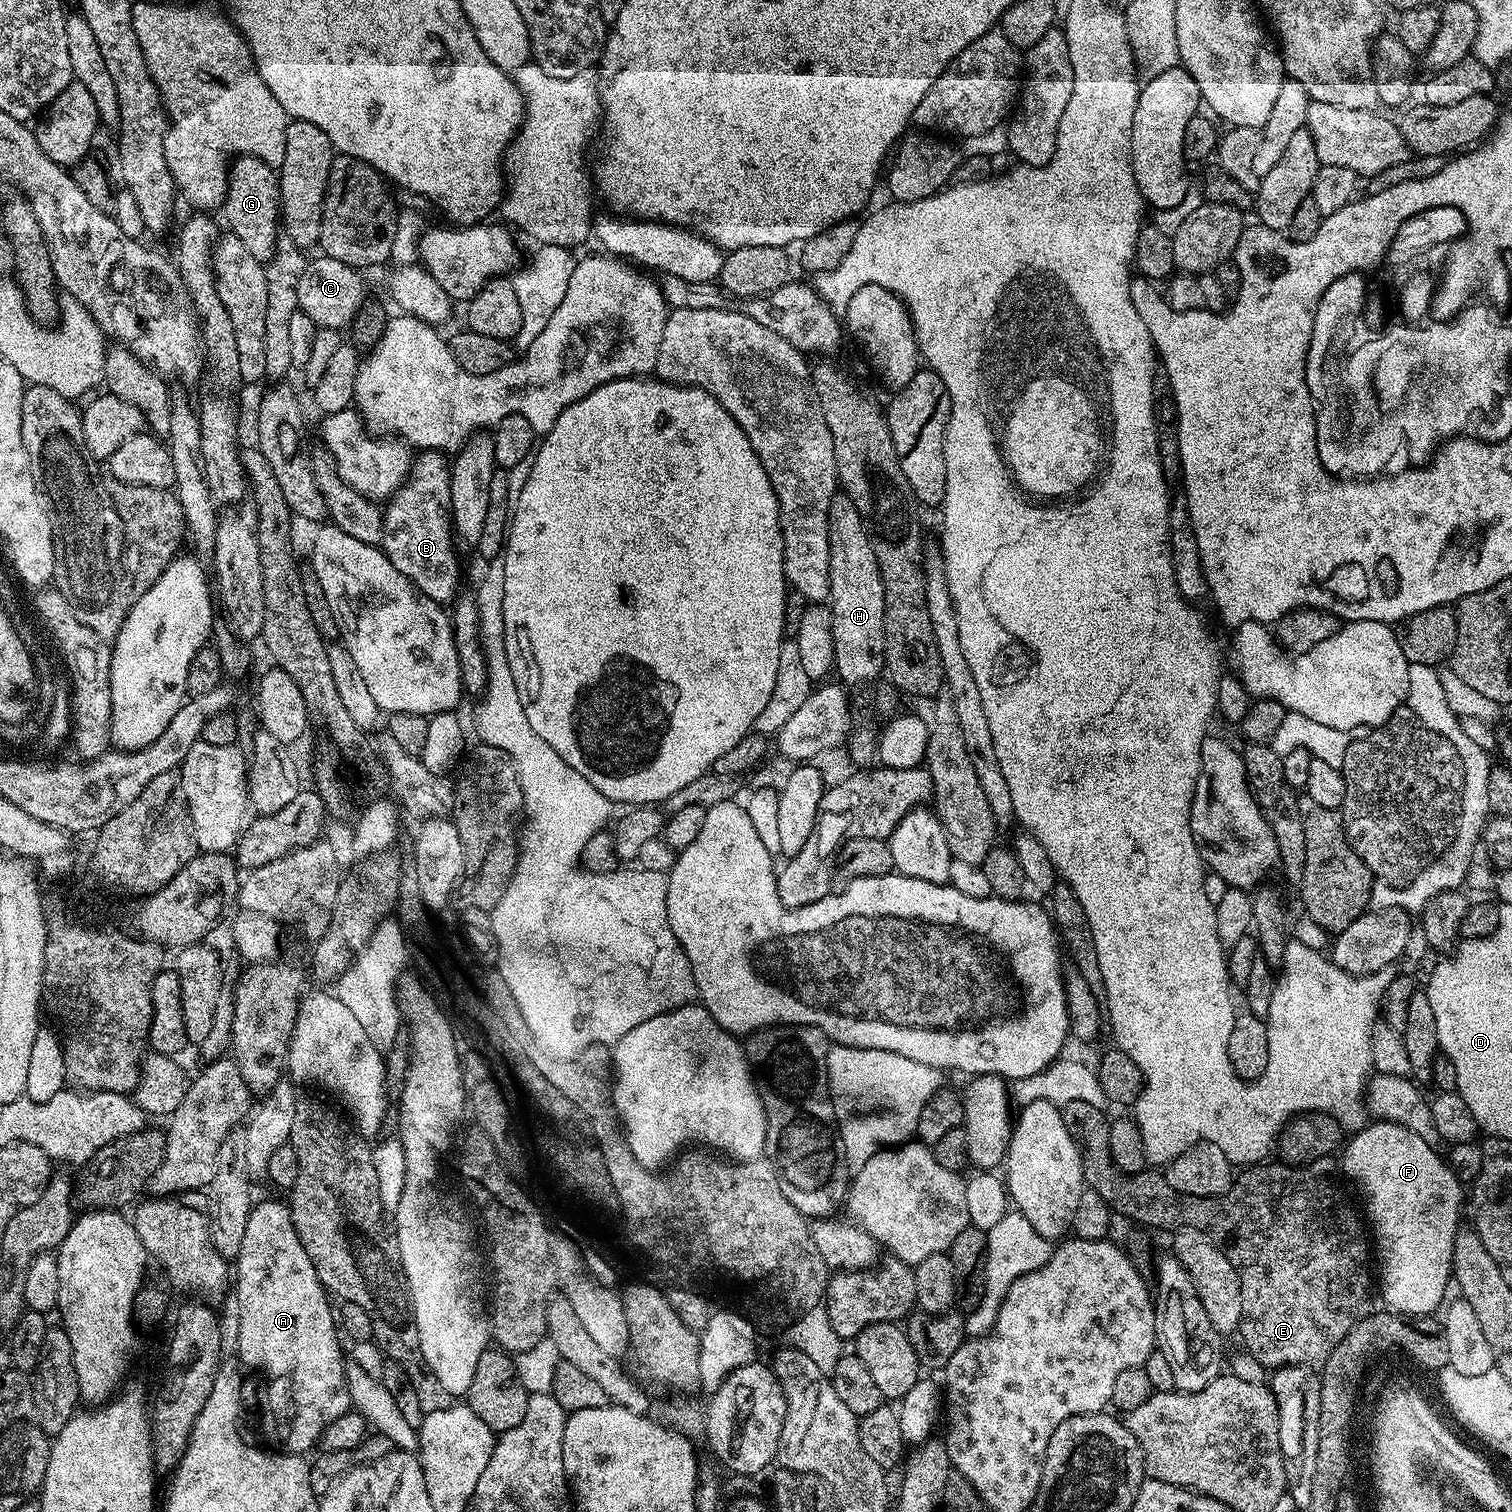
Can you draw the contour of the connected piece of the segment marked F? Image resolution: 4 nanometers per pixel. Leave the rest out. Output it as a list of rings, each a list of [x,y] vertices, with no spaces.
[[[1372,1122],[1360,1129],[1343,1145],[1344,1152],[1344,1172],[1360,1187],[1360,1192],[1364,1195],[1364,1208],[1368,1211],[1367,1223],[1370,1225],[1370,1236],[1374,1241],[1374,1256],[1380,1259],[1380,1276],[1378,1272],[1378,1288],[1380,1284],[1380,1292],[1384,1295],[1384,1300],[1389,1309],[1393,1313],[1399,1314],[1405,1318],[1423,1318],[1432,1314],[1436,1307],[1441,1307],[1440,1299],[1444,1296],[1448,1284],[1450,1288],[1450,1277],[1452,1276],[1452,1251],[1454,1250],[1454,1242],[1456,1241],[1457,1232],[1461,1231],[1460,1211],[1466,1208],[1466,1192],[1462,1189],[1462,1182],[1452,1172],[1452,1168],[1448,1165],[1447,1159],[1443,1155],[1436,1153],[1437,1149],[1433,1145],[1428,1144],[1418,1134],[1414,1134],[1410,1130],[1406,1130],[1406,1126],[1401,1124],[1389,1124],[1387,1122]]]

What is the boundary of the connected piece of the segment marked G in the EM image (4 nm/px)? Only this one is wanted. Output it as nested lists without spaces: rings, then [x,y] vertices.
[[[237,156],[228,170],[228,189],[222,205],[227,231],[246,246],[254,259],[267,262],[276,252],[282,235],[280,215],[280,177],[277,169],[253,156]]]

